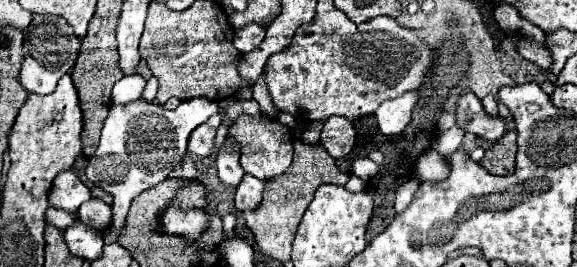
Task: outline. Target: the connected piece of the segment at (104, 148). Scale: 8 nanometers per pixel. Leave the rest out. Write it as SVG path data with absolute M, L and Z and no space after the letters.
M207 98L183 100L175 110L167 110L145 100L109 108L99 146L89 158L87 166L87 178L95 186L113 194L113 220L107 228L107 234L103 234L105 244L117 242L119 234L123 232L131 200L169 176L169 172L181 162L187 152L189 134L209 116L217 114L217 110L217 102Z

